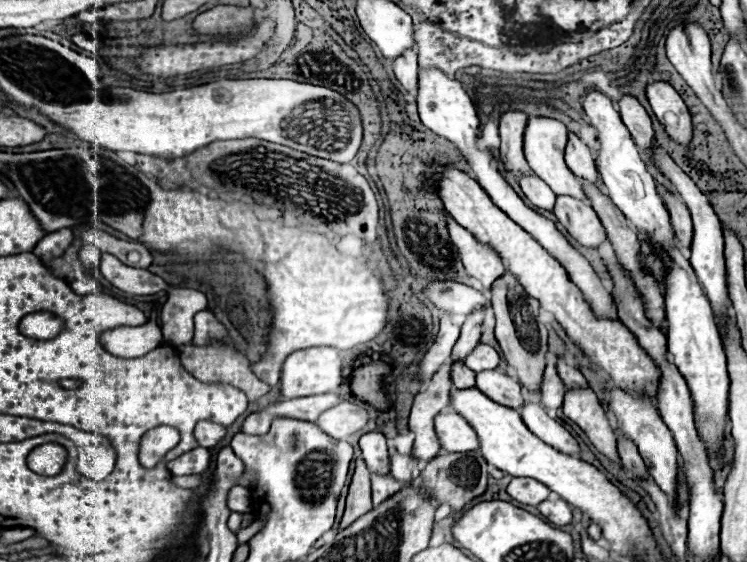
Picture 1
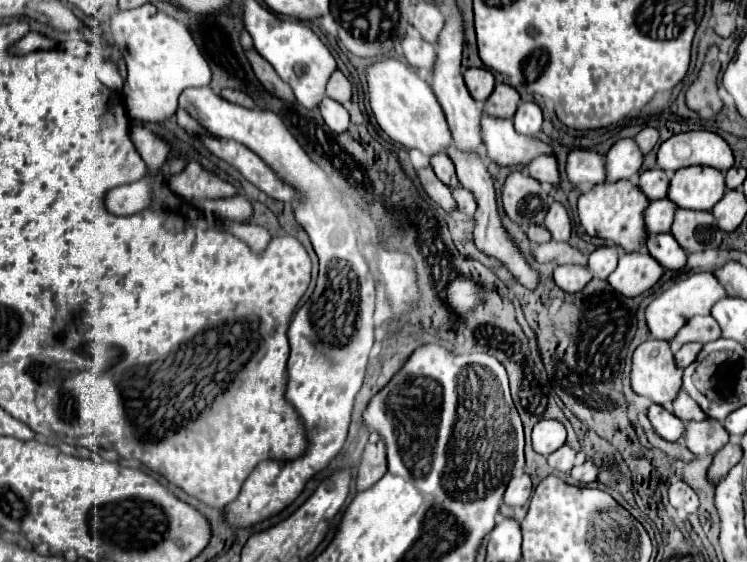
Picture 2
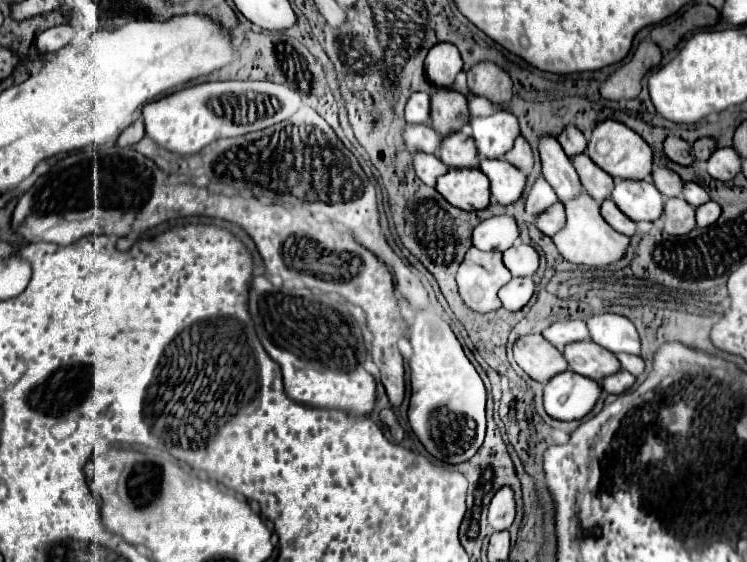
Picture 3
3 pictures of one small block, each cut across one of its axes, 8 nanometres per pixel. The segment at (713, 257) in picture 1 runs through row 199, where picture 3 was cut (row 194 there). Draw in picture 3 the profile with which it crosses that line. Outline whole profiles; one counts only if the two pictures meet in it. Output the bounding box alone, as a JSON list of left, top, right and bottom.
[682,182,710,206]

